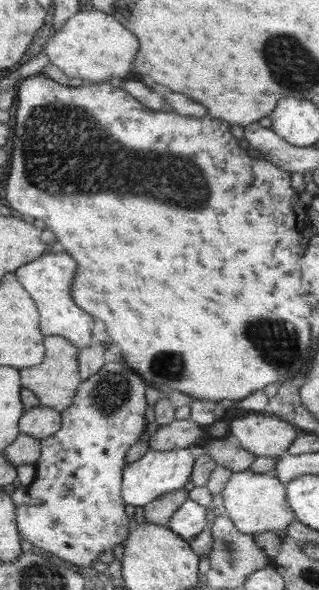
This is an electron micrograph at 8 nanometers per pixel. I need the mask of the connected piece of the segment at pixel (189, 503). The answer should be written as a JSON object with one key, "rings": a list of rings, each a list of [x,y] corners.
{"rings":[[[187,498],[172,517],[169,528],[186,542],[196,539],[199,532],[208,524],[206,523],[206,507]]]}

